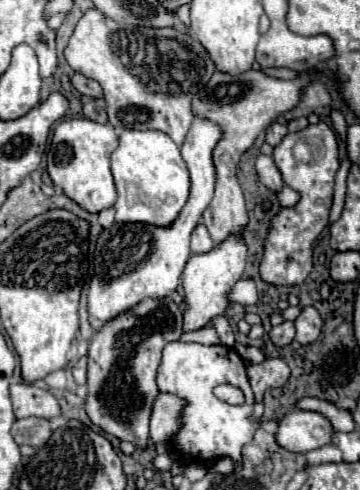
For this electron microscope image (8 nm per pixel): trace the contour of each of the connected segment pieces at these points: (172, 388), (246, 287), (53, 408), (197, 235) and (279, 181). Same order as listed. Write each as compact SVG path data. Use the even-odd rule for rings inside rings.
M167 343L163 349L163 359L157 371L157 385L161 393L173 393L183 397L187 405L183 407L183 427L169 441L171 451L185 463L191 461L213 461L223 455L229 455L235 461L235 467L241 465L241 449L253 439L259 423L249 421L253 409L253 391L247 381L245 363L235 353L235 349L225 345L197 345L197 343ZM229 383L243 391L245 403L229 405L213 395L217 385Z
M247 277L245 281L237 281L229 299L231 299L231 303L255 305L257 303L257 289L255 289L253 277Z
M31 383L11 385L11 399L17 419L21 417L43 417L53 419L61 415L59 401L47 389L41 389Z
M197 225L195 231L191 233L191 253L209 253L209 249L213 249L213 241L205 229L205 225Z
M259 155L257 157L257 163L255 163L255 169L257 169L257 175L261 179L261 183L271 189L273 193L279 193L281 187L283 187L283 177L275 165L275 161L267 155Z

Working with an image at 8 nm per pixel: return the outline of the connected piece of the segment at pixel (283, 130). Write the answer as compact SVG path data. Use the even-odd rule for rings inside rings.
M275 121L269 129L267 129L267 143L271 145L271 147L275 147L275 145L279 145L281 143L281 139L287 135L287 125L283 123L283 121Z

